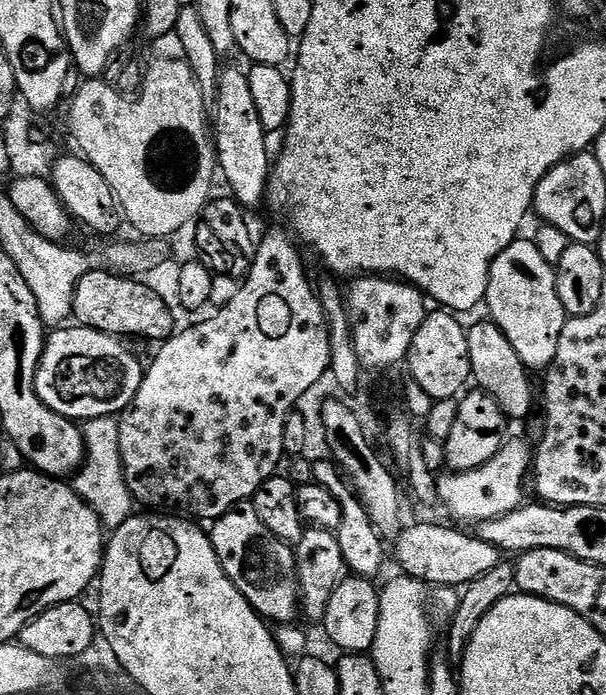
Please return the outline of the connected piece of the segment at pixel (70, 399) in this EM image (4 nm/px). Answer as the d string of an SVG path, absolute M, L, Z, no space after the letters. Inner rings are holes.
M60 326L44 341L44 353L36 371L36 393L50 410L77 422L103 416L119 417L133 407L144 381L145 365L119 336L87 327Z

